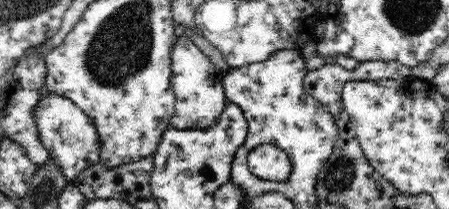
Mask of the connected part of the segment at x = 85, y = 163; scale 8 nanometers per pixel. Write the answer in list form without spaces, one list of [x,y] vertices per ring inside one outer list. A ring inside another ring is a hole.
[[[42,95],[39,103],[34,106],[32,117],[36,120],[38,139],[45,149],[53,164],[61,170],[71,183],[81,171],[99,163],[101,159],[100,141],[96,126],[90,117],[68,97],[56,95]]]

